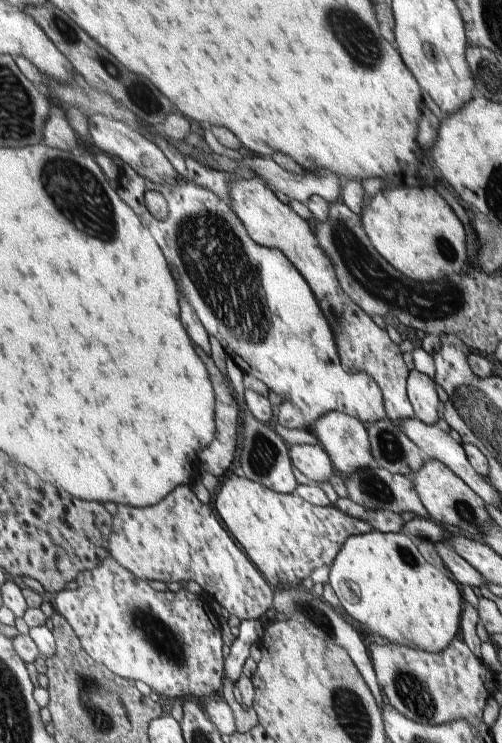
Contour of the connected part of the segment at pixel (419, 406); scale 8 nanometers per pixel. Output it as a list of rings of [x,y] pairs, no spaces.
[[[414,368],[408,378],[408,394],[413,405],[415,418],[426,424],[438,422],[438,394],[436,382]]]

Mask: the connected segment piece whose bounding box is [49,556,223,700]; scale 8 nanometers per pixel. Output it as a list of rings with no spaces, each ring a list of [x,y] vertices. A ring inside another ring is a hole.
[[[112,556],[105,558],[100,566],[93,568],[91,571],[81,572],[75,579],[78,583],[78,588],[64,589],[60,593],[56,593],[53,597],[49,597],[53,603],[54,610],[58,611],[72,627],[72,630],[76,633],[80,644],[83,649],[88,653],[90,658],[93,658],[98,664],[104,664],[106,668],[109,668],[128,680],[142,680],[150,686],[151,690],[166,696],[166,698],[174,698],[184,700],[186,698],[202,699],[202,696],[208,696],[216,690],[222,688],[222,636],[220,636],[220,624],[214,626],[212,618],[208,616],[208,612],[204,610],[204,604],[202,604],[202,598],[196,596],[196,594],[187,591],[184,588],[179,589],[176,592],[162,591],[156,592],[150,584],[146,584],[145,580],[138,580],[137,575],[123,567],[121,563],[116,562],[116,559]]]

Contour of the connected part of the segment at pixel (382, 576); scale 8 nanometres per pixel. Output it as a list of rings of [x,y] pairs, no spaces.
[[[372,532],[354,535],[345,542],[330,567],[328,582],[346,612],[368,632],[378,634],[391,643],[414,647],[429,653],[442,652],[458,634],[461,627],[462,594],[446,570],[441,571],[424,560],[414,538],[402,532]]]

